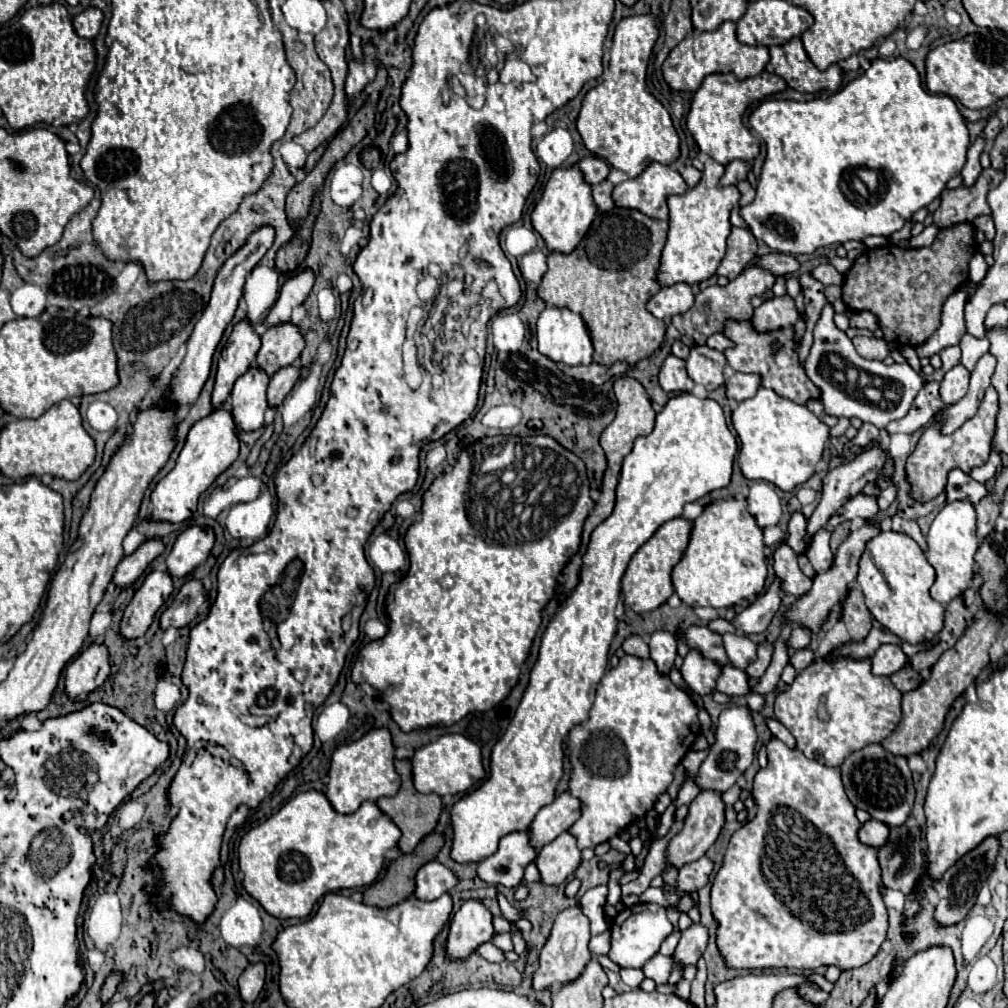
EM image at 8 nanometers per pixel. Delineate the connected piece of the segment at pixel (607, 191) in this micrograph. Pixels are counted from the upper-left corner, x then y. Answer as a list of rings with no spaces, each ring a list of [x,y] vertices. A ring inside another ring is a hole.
[[[609,179],[593,187],[593,201],[595,201],[595,205],[597,205],[597,211],[599,211],[599,213],[605,213],[605,209],[613,209],[611,189],[613,189],[613,185],[609,183]]]

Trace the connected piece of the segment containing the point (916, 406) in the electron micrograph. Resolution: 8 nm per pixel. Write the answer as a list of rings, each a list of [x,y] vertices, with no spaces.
[[[929,381],[925,383],[925,389],[921,389],[921,393],[917,393],[917,401],[913,401],[913,409],[909,409],[909,413],[901,419],[901,421],[891,421],[887,425],[887,433],[895,435],[895,433],[915,433],[917,429],[929,425],[935,417],[935,409],[939,401],[939,385],[941,381]]]

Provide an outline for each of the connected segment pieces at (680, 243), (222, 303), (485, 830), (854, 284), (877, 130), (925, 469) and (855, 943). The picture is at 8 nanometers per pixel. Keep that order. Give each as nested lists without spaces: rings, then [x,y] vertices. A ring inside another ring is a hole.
[[[707,159],[703,177],[695,187],[687,189],[683,195],[667,197],[669,231],[667,231],[665,249],[661,253],[659,273],[657,273],[657,281],[663,287],[675,285],[675,283],[693,285],[715,275],[725,255],[725,239],[731,231],[729,213],[739,201],[737,187],[723,187],[723,189],[717,187],[723,171],[725,171],[723,165],[719,165],[713,159]]]
[[[263,225],[257,231],[253,231],[245,245],[241,245],[241,249],[237,249],[237,253],[233,253],[223,267],[219,269],[215,283],[213,283],[213,291],[211,291],[211,299],[201,315],[201,319],[197,321],[191,337],[189,337],[189,345],[187,345],[187,355],[183,359],[183,363],[177,367],[171,383],[169,383],[169,399],[173,399],[177,405],[183,403],[193,403],[197,399],[197,395],[203,389],[203,383],[209,377],[211,371],[211,361],[213,361],[213,353],[223,337],[225,327],[231,323],[237,303],[241,299],[241,289],[245,287],[245,277],[249,277],[249,273],[253,271],[253,267],[263,259],[263,255],[269,251],[269,247],[275,241],[275,229],[271,225]]]
[[[681,393],[681,395],[675,395],[667,401],[667,405],[663,407],[661,413],[657,413],[657,421],[655,421],[655,429],[645,435],[645,437],[637,437],[631,453],[623,459],[623,467],[621,467],[621,477],[619,477],[619,483],[617,483],[617,499],[615,499],[615,509],[611,513],[611,517],[607,517],[593,533],[591,533],[591,539],[589,539],[589,547],[583,555],[583,565],[581,565],[581,573],[579,573],[579,583],[575,585],[575,589],[571,591],[565,607],[551,619],[551,623],[547,625],[545,633],[543,633],[543,641],[541,641],[541,649],[539,649],[539,659],[531,671],[531,679],[529,679],[529,685],[523,693],[523,699],[505,731],[505,735],[495,743],[493,751],[491,751],[491,763],[489,763],[489,775],[485,777],[485,781],[471,793],[467,793],[465,797],[461,797],[453,807],[451,807],[451,827],[453,827],[453,845],[451,845],[451,859],[457,861],[457,863],[479,863],[483,861],[485,857],[493,855],[497,851],[497,845],[499,845],[499,839],[507,833],[513,833],[513,831],[525,831],[529,827],[529,823],[533,821],[535,813],[553,803],[555,799],[555,787],[563,775],[563,739],[565,735],[569,733],[569,729],[575,725],[575,723],[583,723],[587,721],[587,715],[589,715],[589,709],[593,705],[593,699],[595,699],[595,689],[597,689],[597,683],[601,681],[605,669],[607,669],[607,651],[609,651],[609,645],[611,645],[611,639],[617,631],[617,619],[615,619],[615,607],[617,607],[617,601],[619,601],[619,583],[621,583],[621,577],[627,569],[627,563],[631,561],[633,553],[653,537],[653,533],[667,521],[675,519],[675,517],[681,517],[683,513],[683,505],[689,503],[689,501],[697,501],[701,499],[703,495],[711,493],[713,489],[721,489],[721,487],[727,487],[729,481],[731,481],[731,467],[733,467],[733,459],[739,451],[739,445],[737,445],[737,439],[733,437],[733,433],[727,429],[727,421],[725,421],[725,415],[723,415],[723,409],[717,401],[713,399],[699,399],[695,397],[693,393]]]
[[[957,223],[953,227],[939,229],[931,247],[907,249],[885,245],[879,249],[863,251],[855,259],[853,267],[845,273],[845,305],[853,311],[873,311],[887,341],[911,347],[925,343],[941,323],[943,301],[969,279],[971,251],[965,245],[973,245],[973,253],[977,251],[973,233],[973,223]]]
[[[895,57],[891,61],[889,59],[871,61],[871,67],[865,71],[865,75],[861,75],[859,79],[853,79],[845,89],[828,97],[813,98],[805,103],[794,100],[766,99],[757,105],[757,109],[751,111],[749,123],[753,127],[753,131],[765,141],[767,157],[765,157],[765,163],[761,169],[761,177],[757,181],[757,195],[749,205],[739,209],[739,215],[743,217],[743,221],[747,223],[747,229],[753,233],[755,239],[761,239],[769,249],[787,253],[787,255],[811,255],[819,247],[827,247],[833,243],[845,243],[851,239],[863,239],[867,235],[889,237],[893,231],[899,231],[905,225],[905,221],[911,217],[911,213],[915,213],[921,207],[927,207],[933,199],[939,197],[939,193],[943,191],[947,181],[955,173],[959,173],[961,167],[965,165],[965,153],[969,147],[969,133],[965,127],[965,119],[959,113],[959,109],[955,107],[955,101],[949,95],[935,95],[935,93],[925,91],[917,69],[903,57]],[[861,167],[873,169],[877,173],[877,179],[857,179],[857,169],[861,169]],[[777,225],[789,225],[793,239],[781,237],[775,231]]]
[[[993,387],[985,391],[985,397],[977,409],[977,413],[961,425],[961,429],[943,435],[941,433],[941,421],[933,421],[929,427],[923,429],[923,435],[915,447],[915,451],[907,457],[905,463],[905,473],[907,473],[907,483],[911,487],[911,497],[917,503],[925,503],[935,499],[939,493],[945,489],[945,481],[949,471],[961,469],[965,473],[971,473],[975,467],[981,467],[987,463],[989,451],[991,451],[991,441],[995,433],[995,417],[999,413],[999,397]]]
[[[775,737],[767,743],[767,759],[769,759],[767,767],[757,771],[755,783],[753,783],[753,797],[757,803],[757,815],[755,815],[755,819],[747,821],[739,831],[733,833],[729,847],[725,851],[725,857],[723,857],[723,865],[717,871],[713,885],[711,885],[711,911],[713,911],[713,917],[717,921],[717,949],[721,949],[721,957],[725,957],[725,965],[733,965],[733,969],[747,969],[747,971],[771,969],[771,967],[811,969],[813,971],[813,969],[823,967],[823,965],[837,965],[845,971],[845,969],[861,967],[879,951],[879,945],[885,939],[887,909],[885,909],[885,903],[879,895],[881,869],[877,869],[877,851],[873,847],[861,845],[857,839],[857,829],[861,827],[861,823],[855,817],[855,807],[845,793],[845,787],[841,781],[841,769],[827,767],[819,761],[807,759],[801,751],[789,749],[783,741],[779,741]]]

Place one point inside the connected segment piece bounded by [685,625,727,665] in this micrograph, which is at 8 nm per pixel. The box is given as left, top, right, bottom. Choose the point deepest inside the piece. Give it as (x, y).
(710, 643)

